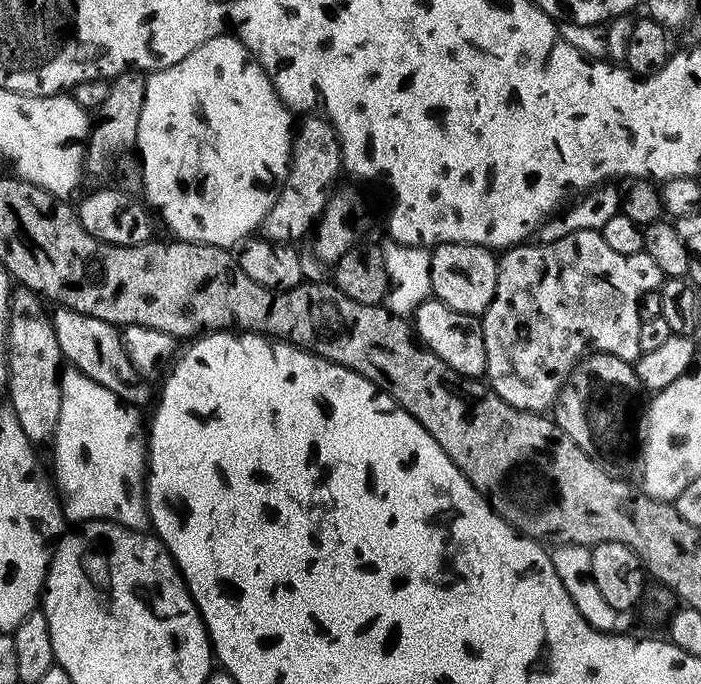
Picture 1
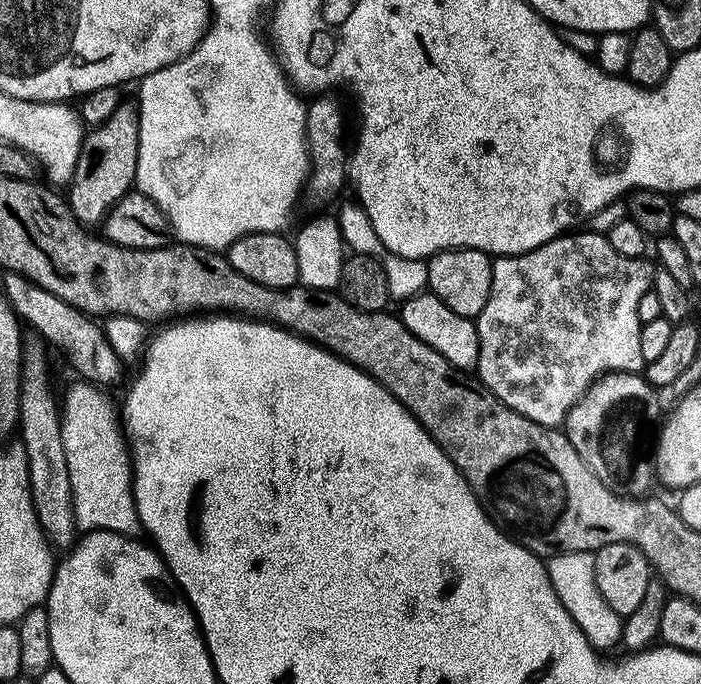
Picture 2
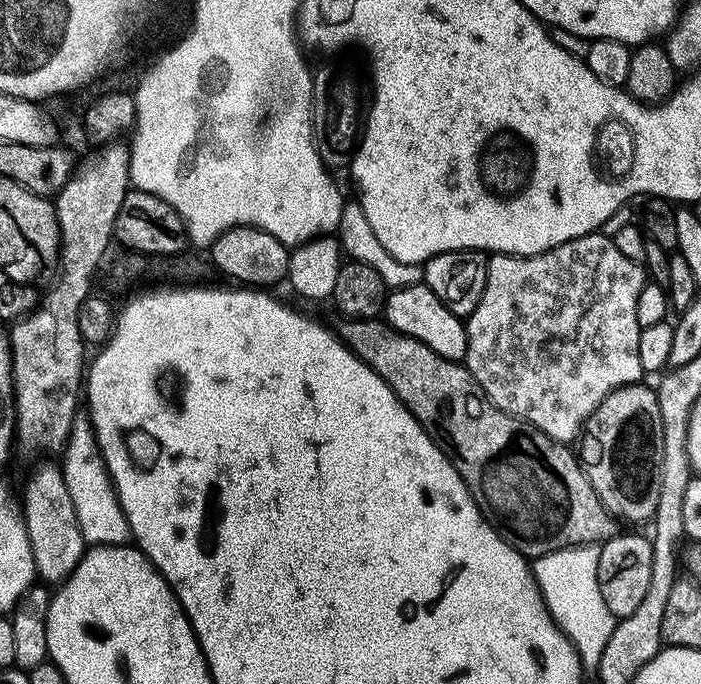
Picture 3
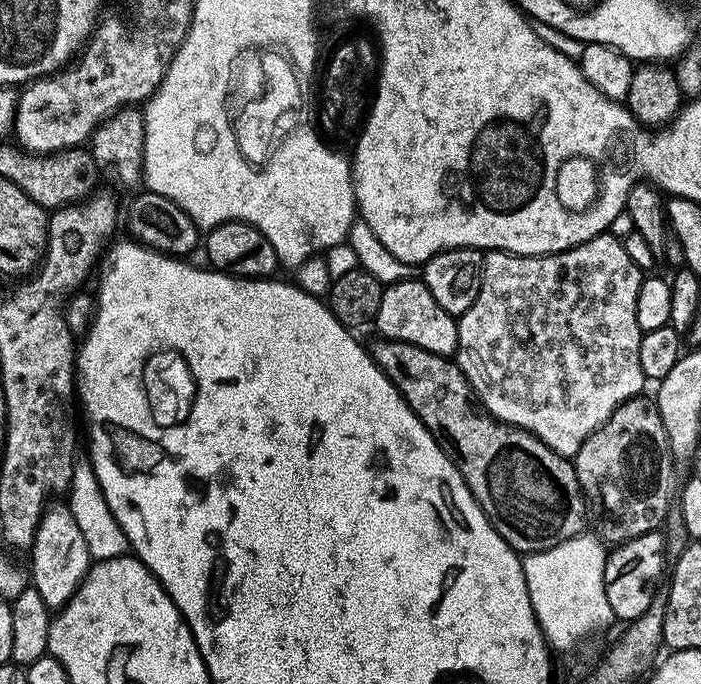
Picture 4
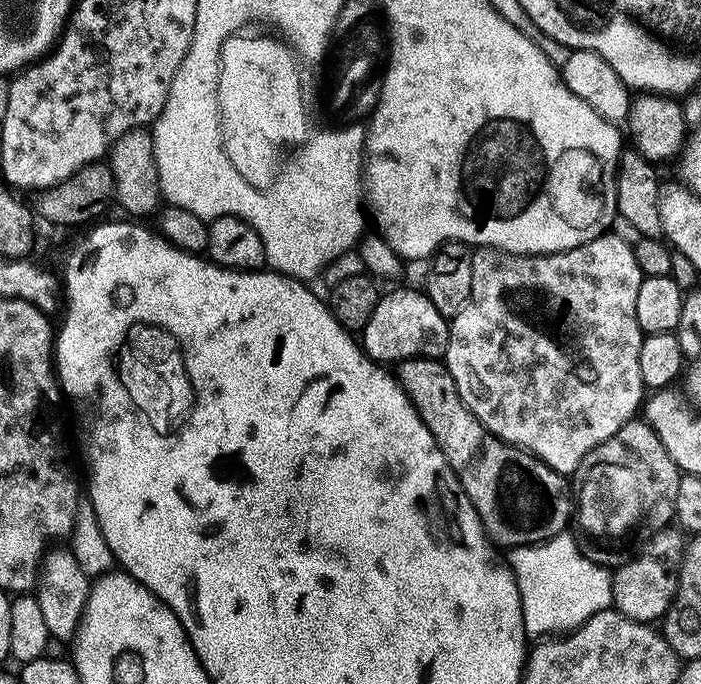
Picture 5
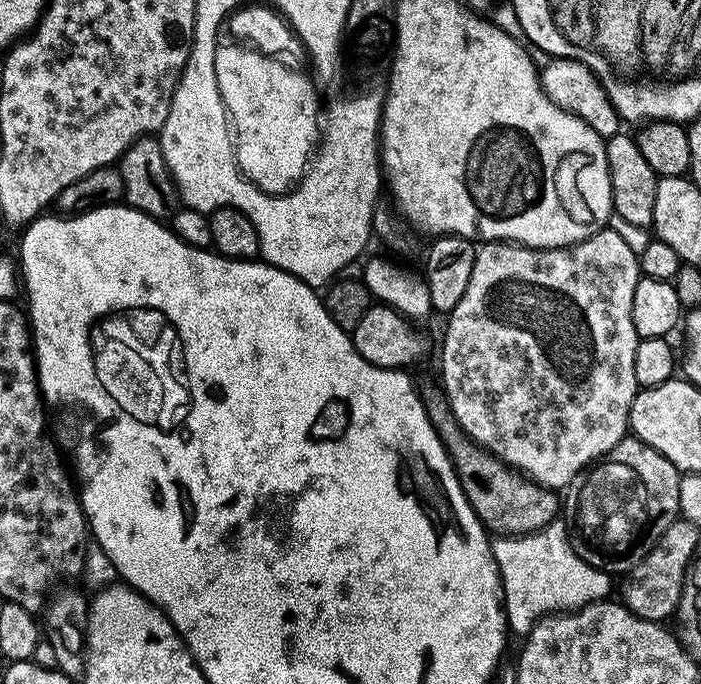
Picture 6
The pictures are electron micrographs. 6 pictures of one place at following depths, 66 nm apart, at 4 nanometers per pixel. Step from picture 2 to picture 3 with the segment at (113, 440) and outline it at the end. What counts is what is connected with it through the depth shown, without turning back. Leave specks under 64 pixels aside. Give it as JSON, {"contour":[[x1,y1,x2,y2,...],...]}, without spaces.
{"contour":[[77,419,73,424,72,433,68,435,68,443,62,453,62,467,66,490,70,490,74,514,78,514,78,526,84,535,85,545,129,543,132,540,130,522,126,522,126,514,122,514,122,506,112,488,112,479,101,456,96,434,87,419]]}

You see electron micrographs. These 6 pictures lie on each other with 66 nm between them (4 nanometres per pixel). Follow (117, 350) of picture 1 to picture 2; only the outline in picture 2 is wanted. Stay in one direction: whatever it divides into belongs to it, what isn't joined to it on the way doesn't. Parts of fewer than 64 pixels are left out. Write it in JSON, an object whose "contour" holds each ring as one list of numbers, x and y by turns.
{"contour":[[4,272,4,288,2,294,8,299,8,304,16,312,21,321,32,328,37,328,52,344,58,344,63,350,72,368,77,372,77,377,97,385,116,384,123,374,125,365,119,354,107,341,107,334,103,327,89,313,79,312,74,305,67,304,62,298,50,294,50,290,42,290,34,282,30,282,17,272]]}

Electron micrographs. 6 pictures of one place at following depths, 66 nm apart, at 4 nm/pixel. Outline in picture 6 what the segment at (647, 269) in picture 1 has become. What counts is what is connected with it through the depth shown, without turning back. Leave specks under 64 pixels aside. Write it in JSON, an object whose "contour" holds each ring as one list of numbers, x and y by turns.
{"contour":[[606,227,569,248,526,248,511,242,484,242,477,247,474,258,474,274,470,274,470,286,462,294,462,302,447,313,448,325,444,328,444,345,440,348,440,376,448,405,460,429,481,448,492,453,510,467,544,488,561,490,572,479,575,481,589,466,596,463,629,431,628,415,634,402,638,385,634,378,634,350,638,339,634,330,634,289,638,287,642,273,640,258,625,239]]}

